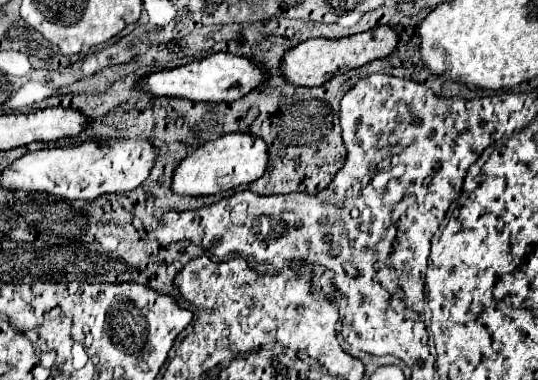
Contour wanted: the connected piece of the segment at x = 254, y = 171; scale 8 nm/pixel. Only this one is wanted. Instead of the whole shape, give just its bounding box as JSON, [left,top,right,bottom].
[171,134,267,196]

